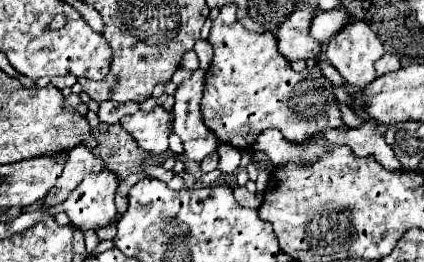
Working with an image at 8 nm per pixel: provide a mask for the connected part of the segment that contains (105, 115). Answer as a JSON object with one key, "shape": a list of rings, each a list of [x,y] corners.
{"shape":[[[103,101],[101,105],[99,105],[99,121],[101,123],[119,123],[119,119],[121,117],[125,117],[125,115],[131,115],[131,113],[135,113],[139,109],[139,103],[107,103],[107,101]]]}

